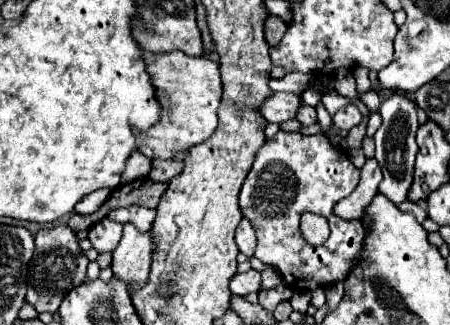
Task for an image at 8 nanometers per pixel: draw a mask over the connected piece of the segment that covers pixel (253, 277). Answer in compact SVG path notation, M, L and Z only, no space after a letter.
M249 270L245 274L237 274L231 280L231 292L237 296L245 296L249 292L259 292L261 290L261 274L257 270Z

